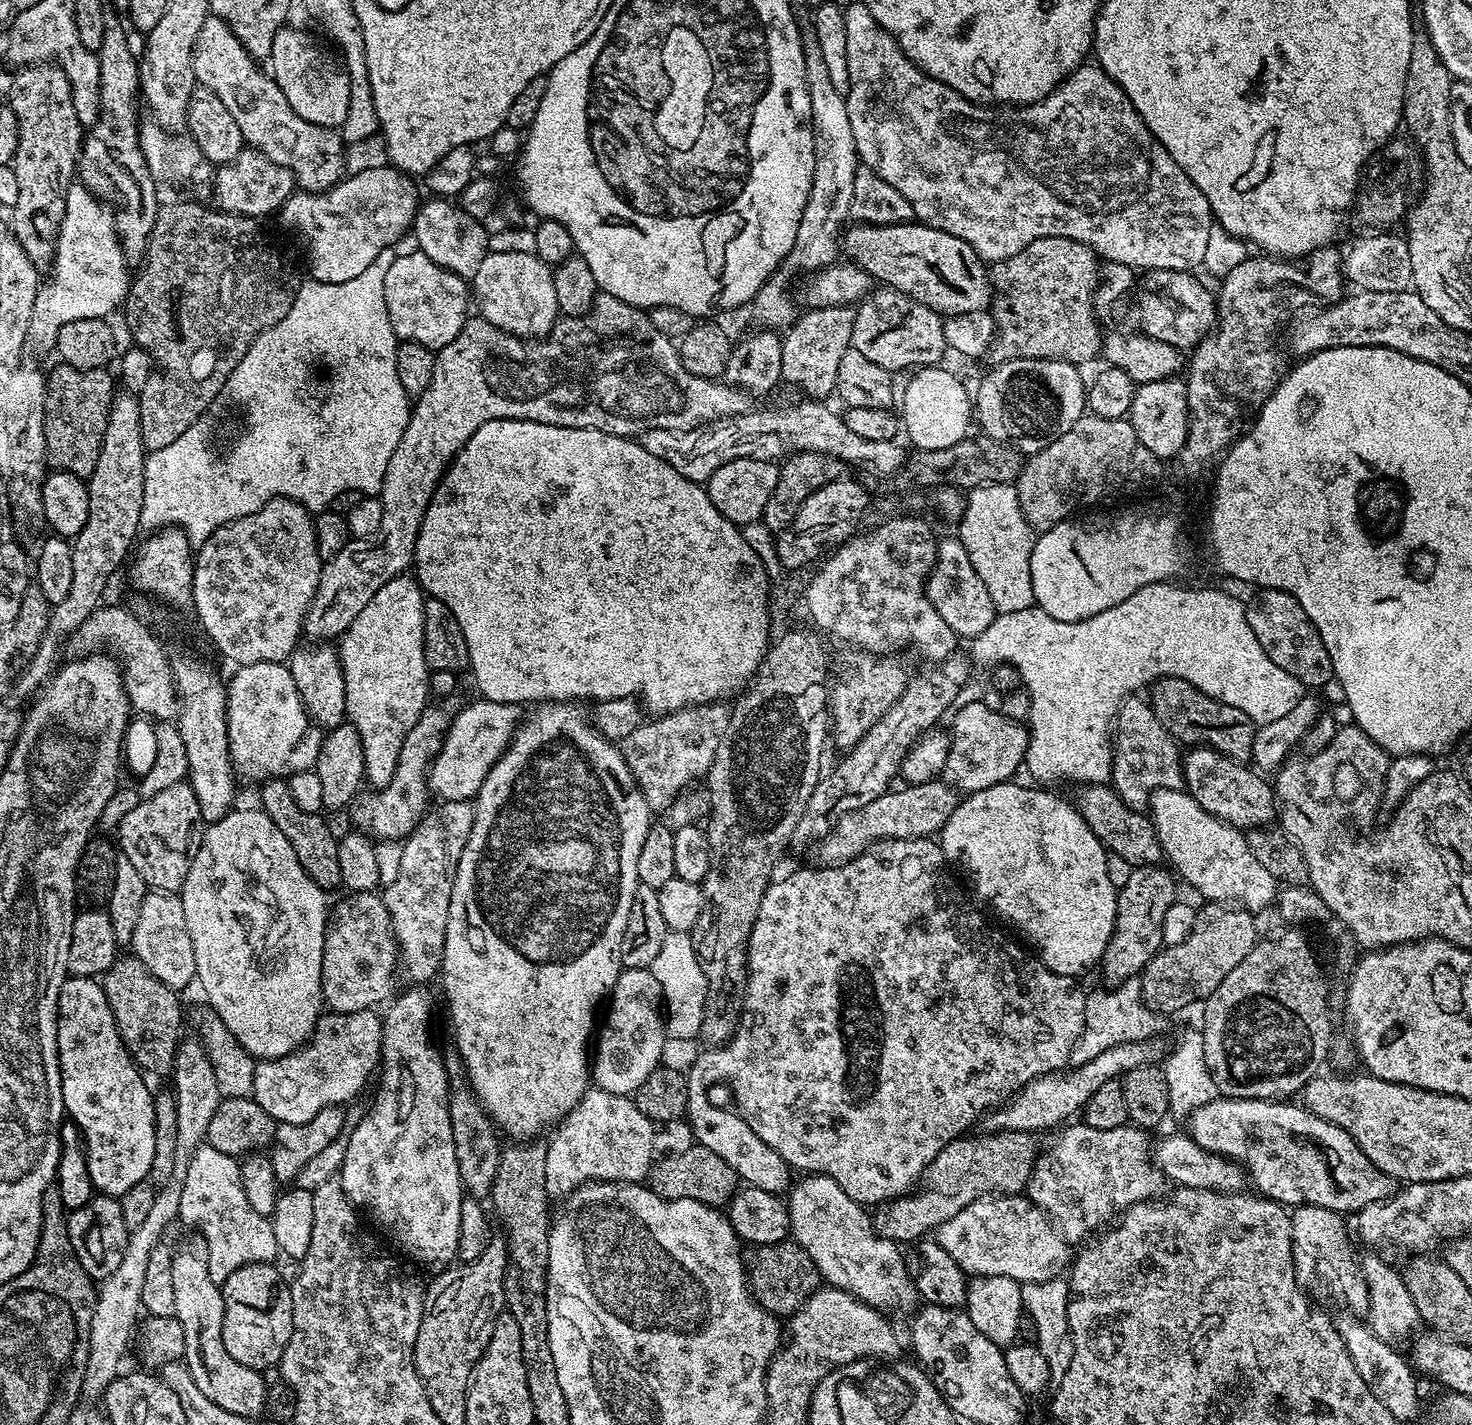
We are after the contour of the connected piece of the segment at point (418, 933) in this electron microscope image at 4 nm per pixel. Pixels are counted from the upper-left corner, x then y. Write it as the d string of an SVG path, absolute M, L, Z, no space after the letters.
M446 800L425 812L416 828L403 841L402 867L398 878L386 885L382 899L392 919L396 935L398 964L416 986L437 979L444 962L446 918L450 910L450 894L462 858L462 850L474 822L474 808L466 800Z

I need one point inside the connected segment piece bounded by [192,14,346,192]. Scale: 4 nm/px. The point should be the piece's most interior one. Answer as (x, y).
(315, 156)

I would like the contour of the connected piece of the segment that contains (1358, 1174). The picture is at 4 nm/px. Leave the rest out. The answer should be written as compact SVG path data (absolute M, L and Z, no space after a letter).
M1217 1098L1202 1106L1190 1117L1187 1131L1194 1142L1206 1150L1225 1156L1241 1165L1247 1179L1256 1183L1255 1191L1259 1195L1275 1200L1285 1206L1322 1206L1341 1214L1358 1214L1370 1202L1386 1200L1396 1195L1397 1181L1387 1176L1354 1142L1354 1138L1344 1128L1334 1126L1296 1102L1278 1100L1234 1100Z

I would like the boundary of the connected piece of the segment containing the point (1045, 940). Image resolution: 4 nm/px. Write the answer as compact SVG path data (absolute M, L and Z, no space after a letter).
M1016 783L995 784L986 790L973 792L967 795L960 803L957 803L954 814L950 816L946 826L938 834L940 849L944 851L948 859L954 862L963 862L965 867L972 869L972 876L975 876L979 891L984 892L984 896L988 896L988 900L992 900L992 904L996 904L996 908L1000 908L1000 912L1004 916L1015 920L1018 928L1027 929L1027 933L1031 933L1035 937L1035 951L1049 970L1063 976L1083 977L1083 972L1090 971L1095 964L1097 967L1103 961L1104 951L1108 949L1110 938L1113 932L1116 931L1118 890L1114 886L1114 882L1110 880L1110 874L1108 873L1109 853L1106 851L1100 837L1092 833L1092 827L1080 817L1079 812L1076 811L1069 801L1067 804L1062 797L1055 796L1052 792L1043 792L1040 789L1043 787L1032 786L1036 788L1027 788L1024 784Z

